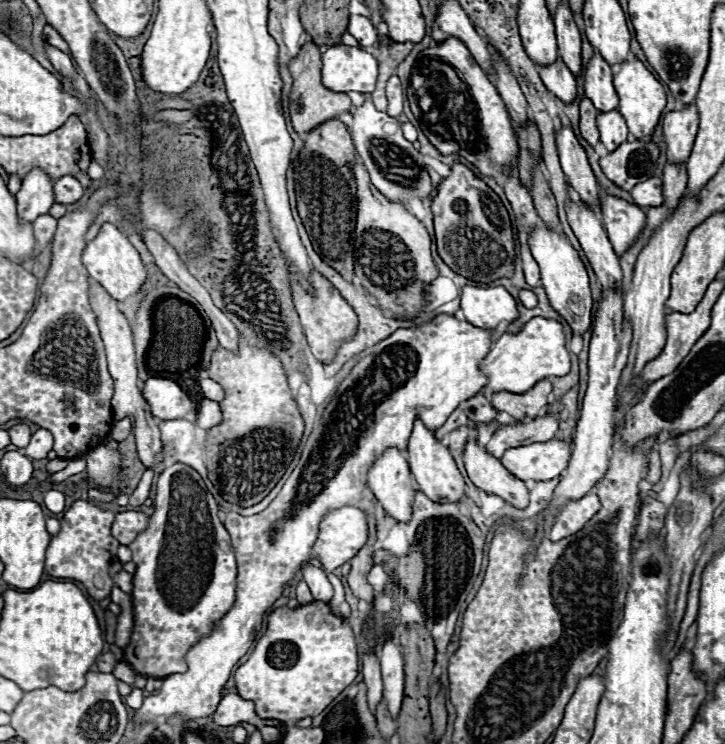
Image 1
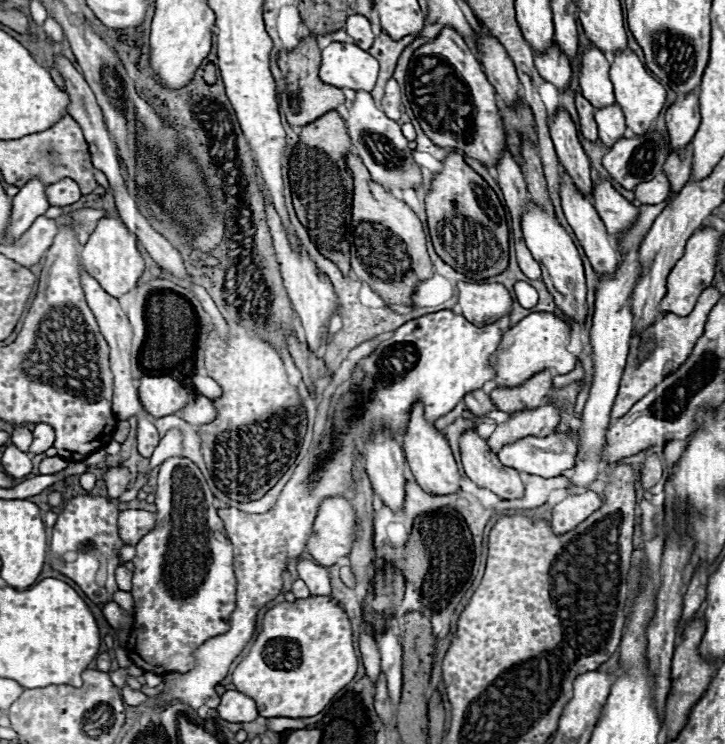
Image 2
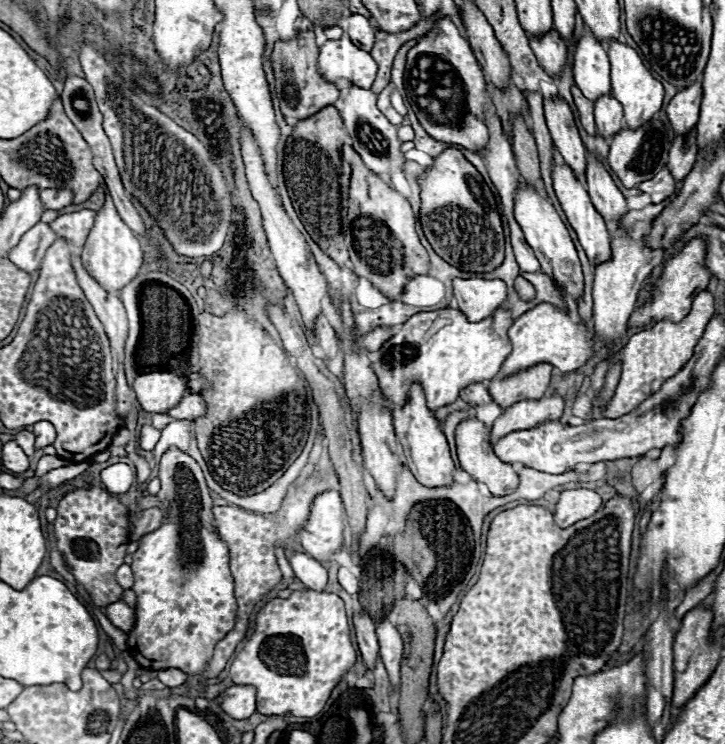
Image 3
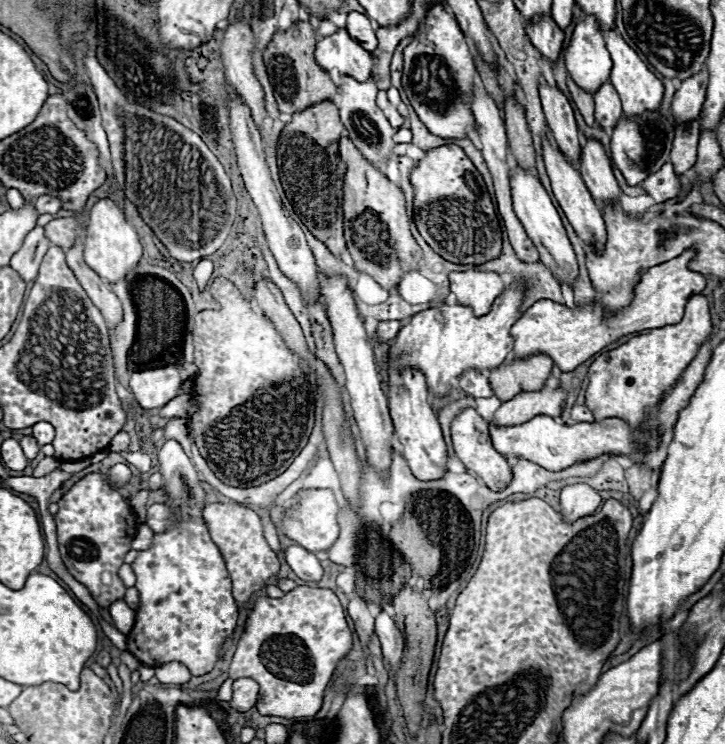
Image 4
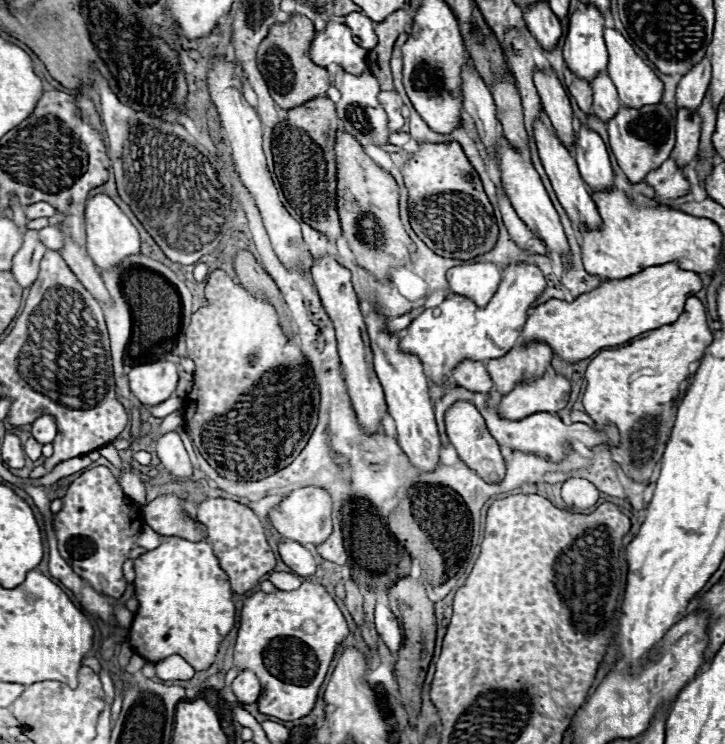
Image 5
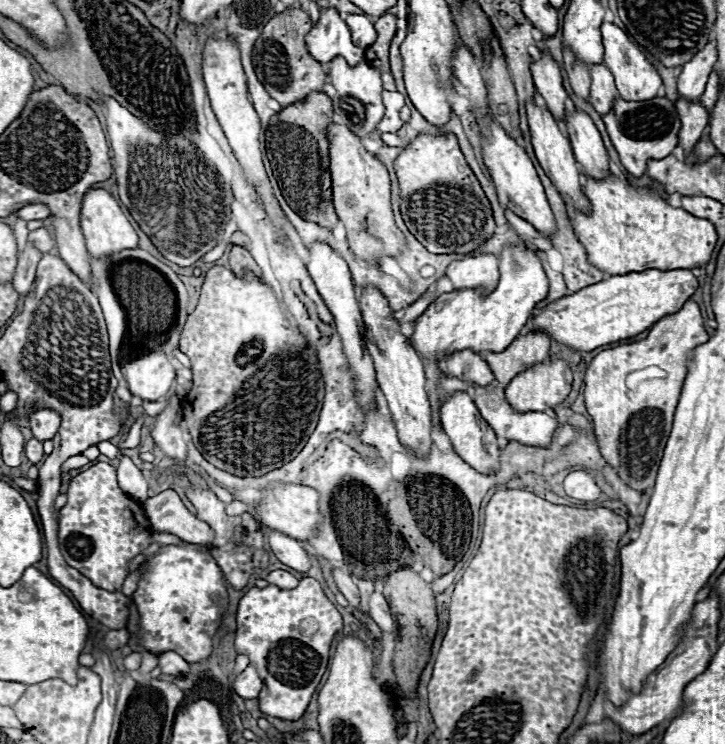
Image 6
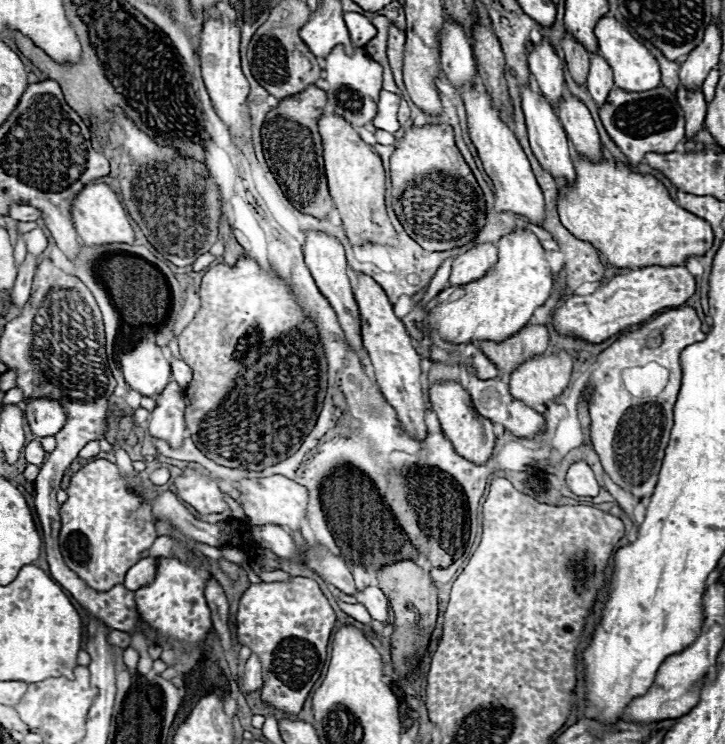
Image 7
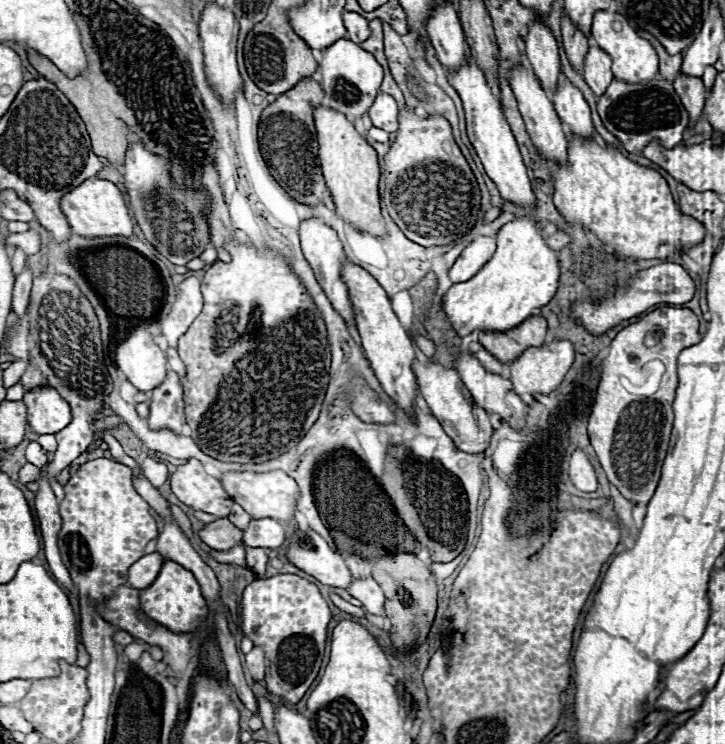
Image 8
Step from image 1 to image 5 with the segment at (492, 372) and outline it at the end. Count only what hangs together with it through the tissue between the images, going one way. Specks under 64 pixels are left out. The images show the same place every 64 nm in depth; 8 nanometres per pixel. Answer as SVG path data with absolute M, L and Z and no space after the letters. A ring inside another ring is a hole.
M678 262L650 266L640 274L628 276L624 280L606 280L596 290L582 294L572 302L548 300L530 308L528 318L520 328L522 346L542 342L548 344L560 360L576 364L602 348L636 338L640 332L676 322L684 312L686 300L700 290L700 276L690 270L682 270Z

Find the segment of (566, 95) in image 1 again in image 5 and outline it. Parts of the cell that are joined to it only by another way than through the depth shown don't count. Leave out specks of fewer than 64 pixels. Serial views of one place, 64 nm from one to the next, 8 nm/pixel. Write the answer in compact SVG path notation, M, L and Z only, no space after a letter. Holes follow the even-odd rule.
M538 2L538 4L530 6L524 12L524 20L526 20L530 34L536 38L536 42L544 50L554 50L554 46L558 44L558 40L562 36L562 26L560 26L558 18L554 18L550 6L546 2Z

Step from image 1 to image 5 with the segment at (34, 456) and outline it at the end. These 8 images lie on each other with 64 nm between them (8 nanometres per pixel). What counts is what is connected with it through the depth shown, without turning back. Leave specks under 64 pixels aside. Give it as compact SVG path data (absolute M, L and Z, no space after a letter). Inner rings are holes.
M42 416L32 424L32 436L40 442L40 444L50 444L56 436L56 426L54 420L50 416Z

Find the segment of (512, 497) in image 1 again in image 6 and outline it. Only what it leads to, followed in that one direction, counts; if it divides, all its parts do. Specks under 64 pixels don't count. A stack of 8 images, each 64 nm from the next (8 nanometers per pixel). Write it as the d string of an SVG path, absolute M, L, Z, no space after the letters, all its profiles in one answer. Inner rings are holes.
M456 392L454 396L450 396L440 408L440 420L442 420L442 430L448 434L450 442L454 444L456 454L464 462L468 462L480 474L490 474L500 468L500 450L498 450L496 434L490 430L486 420L478 414L478 408L474 406L474 402L468 394Z

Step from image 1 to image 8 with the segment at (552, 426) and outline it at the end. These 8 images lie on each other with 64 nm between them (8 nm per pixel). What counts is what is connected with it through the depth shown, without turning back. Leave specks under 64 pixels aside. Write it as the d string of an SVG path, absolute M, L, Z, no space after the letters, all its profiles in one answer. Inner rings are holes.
M552 342L542 348L528 348L516 362L510 364L514 392L524 400L534 400L534 394L554 392L574 360L570 342Z

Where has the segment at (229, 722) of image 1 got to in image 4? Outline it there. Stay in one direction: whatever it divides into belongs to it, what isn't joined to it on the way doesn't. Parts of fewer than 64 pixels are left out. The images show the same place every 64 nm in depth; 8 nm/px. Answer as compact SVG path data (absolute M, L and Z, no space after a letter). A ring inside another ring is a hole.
M240 678L232 684L232 700L228 704L236 712L244 714L256 704L256 698L258 698L258 684L252 678Z

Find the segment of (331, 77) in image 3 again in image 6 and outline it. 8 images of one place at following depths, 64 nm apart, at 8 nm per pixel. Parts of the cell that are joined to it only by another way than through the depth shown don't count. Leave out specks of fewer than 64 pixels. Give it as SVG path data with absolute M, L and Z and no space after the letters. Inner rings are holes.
M332 8L320 12L320 22L312 26L306 44L312 58L320 64L328 64L336 56L342 56L350 66L358 66L364 60L364 50L354 46L350 28Z

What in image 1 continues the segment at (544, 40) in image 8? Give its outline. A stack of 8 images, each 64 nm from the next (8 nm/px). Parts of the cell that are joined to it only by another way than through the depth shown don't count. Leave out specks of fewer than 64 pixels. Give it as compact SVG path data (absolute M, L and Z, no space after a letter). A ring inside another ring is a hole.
M562 128L560 134L556 134L556 146L558 146L562 170L570 182L570 186L578 192L578 196L584 204L588 204L592 210L598 212L600 210L598 182L588 164L586 152L578 144L578 138L574 136L572 128Z

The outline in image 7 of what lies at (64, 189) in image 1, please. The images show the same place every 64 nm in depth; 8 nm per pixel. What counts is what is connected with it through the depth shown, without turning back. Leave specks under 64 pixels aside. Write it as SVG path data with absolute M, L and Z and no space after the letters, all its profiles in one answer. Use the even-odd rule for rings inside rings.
M14 204L14 206L10 206L10 218L20 220L20 222L32 222L32 220L42 218L42 212L28 204Z

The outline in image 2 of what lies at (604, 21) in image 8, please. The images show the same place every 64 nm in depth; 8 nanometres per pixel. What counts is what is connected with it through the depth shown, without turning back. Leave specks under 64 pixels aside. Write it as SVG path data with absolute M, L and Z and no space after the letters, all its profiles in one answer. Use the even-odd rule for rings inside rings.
M624 50L614 56L612 68L610 68L610 80L614 84L616 104L622 108L626 116L628 130L632 130L636 136L644 134L652 126L652 122L658 118L660 110L664 108L666 88L658 80L654 80L654 76L648 72L644 62L632 50Z

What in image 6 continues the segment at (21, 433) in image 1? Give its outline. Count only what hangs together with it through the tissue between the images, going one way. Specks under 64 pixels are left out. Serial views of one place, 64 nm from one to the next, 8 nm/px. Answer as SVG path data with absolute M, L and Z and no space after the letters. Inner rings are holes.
M36 438L28 440L28 442L26 442L26 446L24 446L24 454L26 454L26 458L28 458L32 464L40 462L40 460L42 460L42 456L44 456L44 452L42 452L42 442L40 442L40 440L36 440Z

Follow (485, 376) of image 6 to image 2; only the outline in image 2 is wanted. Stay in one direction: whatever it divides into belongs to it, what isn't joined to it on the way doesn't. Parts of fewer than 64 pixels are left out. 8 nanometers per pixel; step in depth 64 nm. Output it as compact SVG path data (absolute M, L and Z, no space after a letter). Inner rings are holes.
M476 390L476 392L468 394L468 396L464 398L464 404L466 404L468 410L470 410L474 416L478 416L478 418L486 416L486 414L494 408L492 400L490 400L482 390Z

